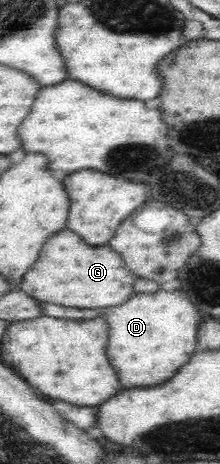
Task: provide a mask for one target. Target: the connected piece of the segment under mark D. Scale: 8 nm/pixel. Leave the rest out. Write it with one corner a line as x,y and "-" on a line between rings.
159,289
154,294
134,293
124,304
109,306
104,318
109,327
106,355
116,371
121,389
161,387
169,382
196,352
198,322
202,320
202,314
197,312
190,299
178,290

